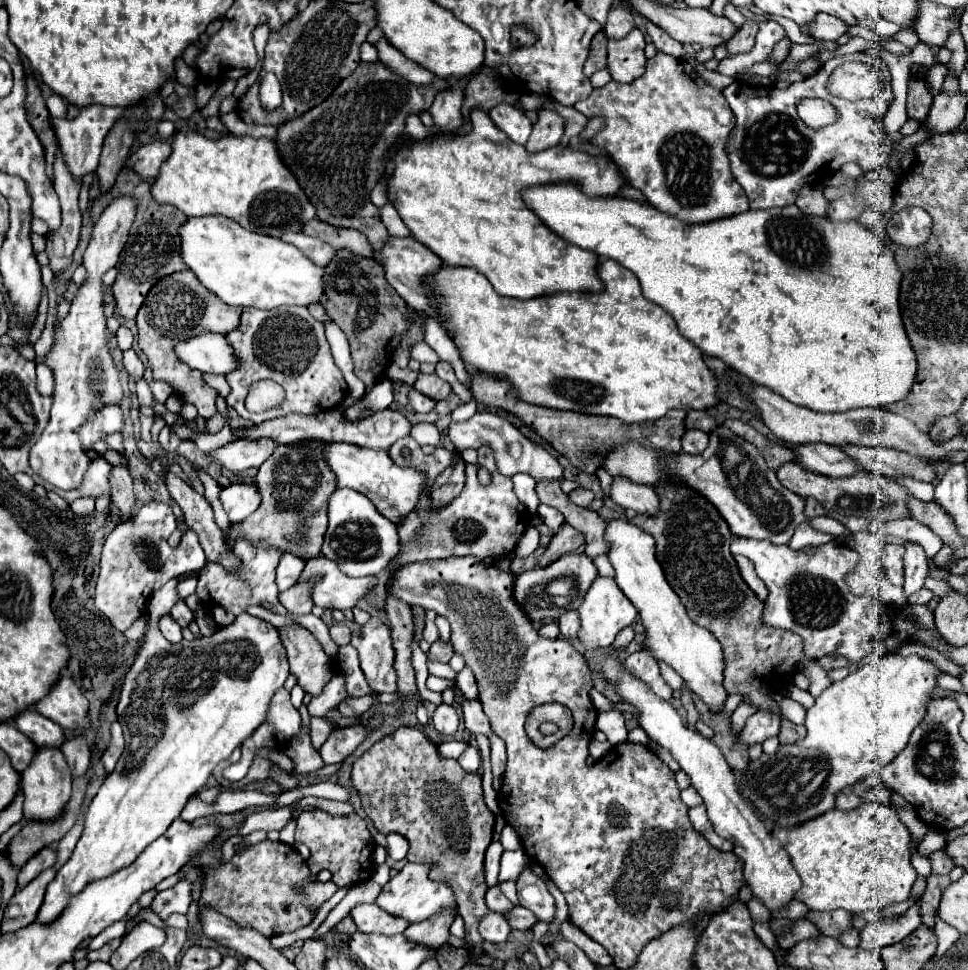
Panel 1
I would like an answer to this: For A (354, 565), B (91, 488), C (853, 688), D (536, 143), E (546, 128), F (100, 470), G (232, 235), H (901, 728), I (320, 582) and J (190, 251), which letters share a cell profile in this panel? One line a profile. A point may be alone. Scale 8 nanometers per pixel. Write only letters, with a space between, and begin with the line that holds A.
A
B F
C H
D E
G J
I

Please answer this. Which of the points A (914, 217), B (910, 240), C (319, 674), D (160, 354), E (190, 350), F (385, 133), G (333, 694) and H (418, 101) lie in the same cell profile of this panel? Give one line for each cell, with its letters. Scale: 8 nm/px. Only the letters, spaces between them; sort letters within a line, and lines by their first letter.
A B
C
D
E
F H
G

